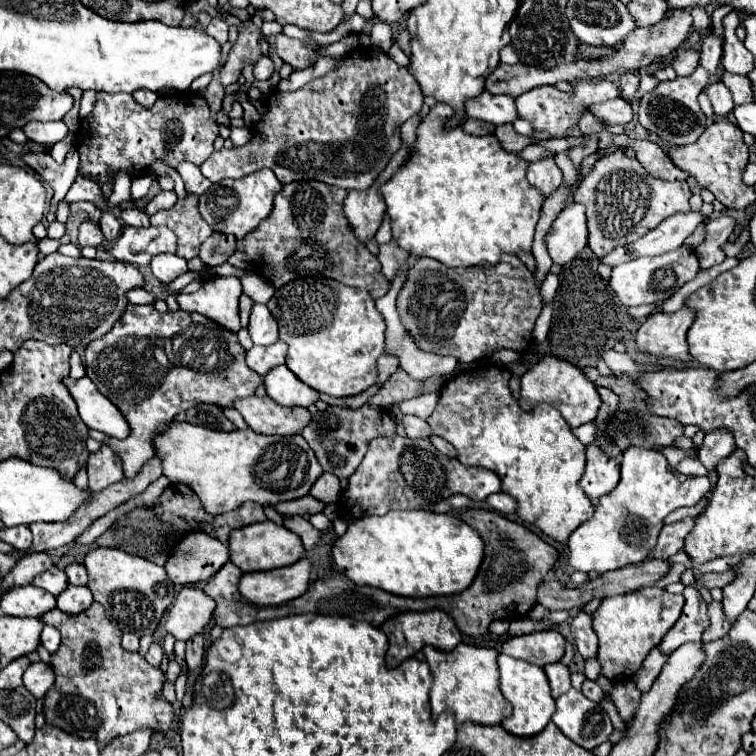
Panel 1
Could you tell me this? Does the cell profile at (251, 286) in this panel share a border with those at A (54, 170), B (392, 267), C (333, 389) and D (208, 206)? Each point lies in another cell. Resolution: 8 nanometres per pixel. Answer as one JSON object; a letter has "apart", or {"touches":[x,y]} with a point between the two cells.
{"A":"apart","B":"apart","C":{"touches":[272,296]},"D":"apart"}

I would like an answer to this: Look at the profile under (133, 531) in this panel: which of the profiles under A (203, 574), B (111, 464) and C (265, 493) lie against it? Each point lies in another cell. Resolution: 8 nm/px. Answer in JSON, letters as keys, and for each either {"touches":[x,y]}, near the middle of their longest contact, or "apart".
{"A":{"touches":[190,532]},"B":"apart","C":{"touches":[203,507]}}

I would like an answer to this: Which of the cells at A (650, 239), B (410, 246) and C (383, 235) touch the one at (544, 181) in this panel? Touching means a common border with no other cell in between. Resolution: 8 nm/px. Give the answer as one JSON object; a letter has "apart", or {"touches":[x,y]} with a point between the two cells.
{"A":"apart","B":{"touches":[530,184]},"C":"apart"}

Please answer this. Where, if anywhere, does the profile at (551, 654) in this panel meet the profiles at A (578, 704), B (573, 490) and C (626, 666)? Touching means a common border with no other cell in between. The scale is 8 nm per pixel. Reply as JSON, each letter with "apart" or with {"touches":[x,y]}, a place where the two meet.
{"A":"apart","B":"apart","C":"apart"}

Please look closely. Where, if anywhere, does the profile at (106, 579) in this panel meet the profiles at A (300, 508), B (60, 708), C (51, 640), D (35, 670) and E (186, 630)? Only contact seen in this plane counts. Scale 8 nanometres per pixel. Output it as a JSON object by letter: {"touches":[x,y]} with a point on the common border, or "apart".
{"A":"apart","B":{"touches":[107,616]},"C":"apart","D":"apart","E":{"touches":[169,605]}}

